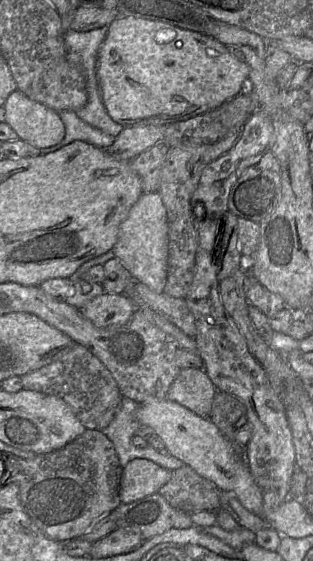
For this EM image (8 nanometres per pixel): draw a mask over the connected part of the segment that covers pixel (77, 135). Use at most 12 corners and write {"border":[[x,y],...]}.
{"border":[[74,111],[57,112],[65,126],[54,152],[73,141],[107,149],[115,137],[90,126]]}

